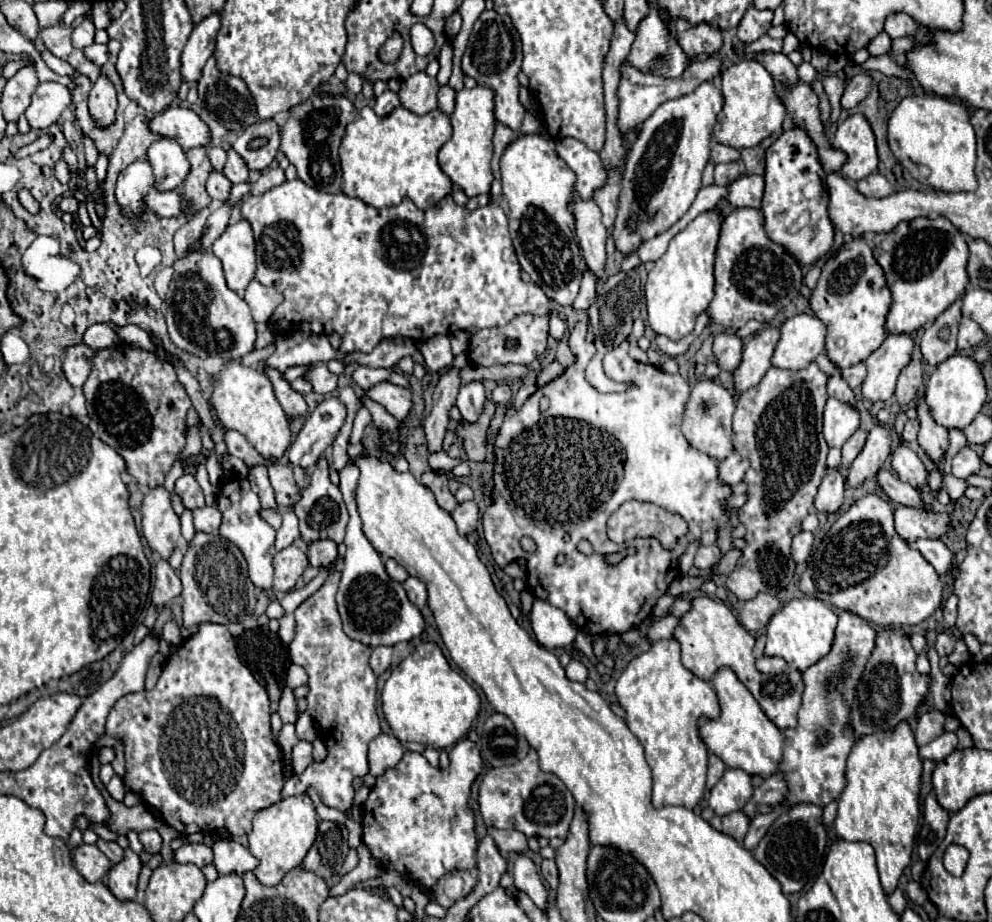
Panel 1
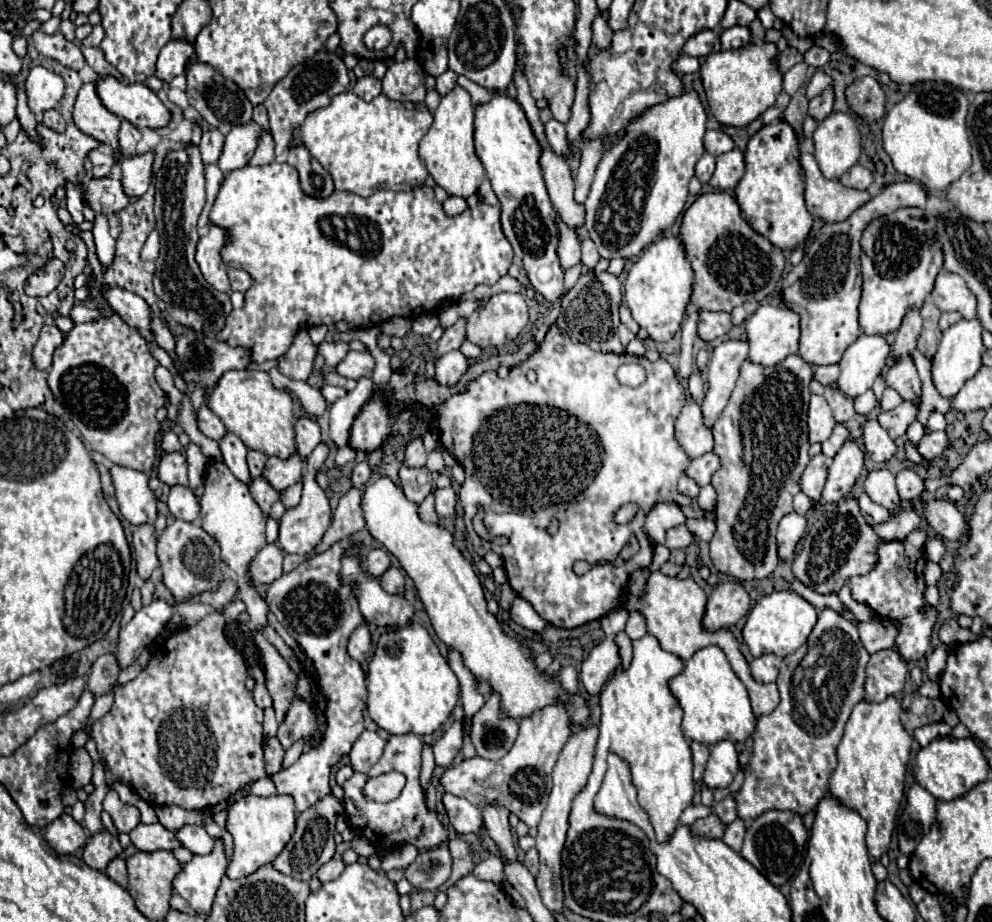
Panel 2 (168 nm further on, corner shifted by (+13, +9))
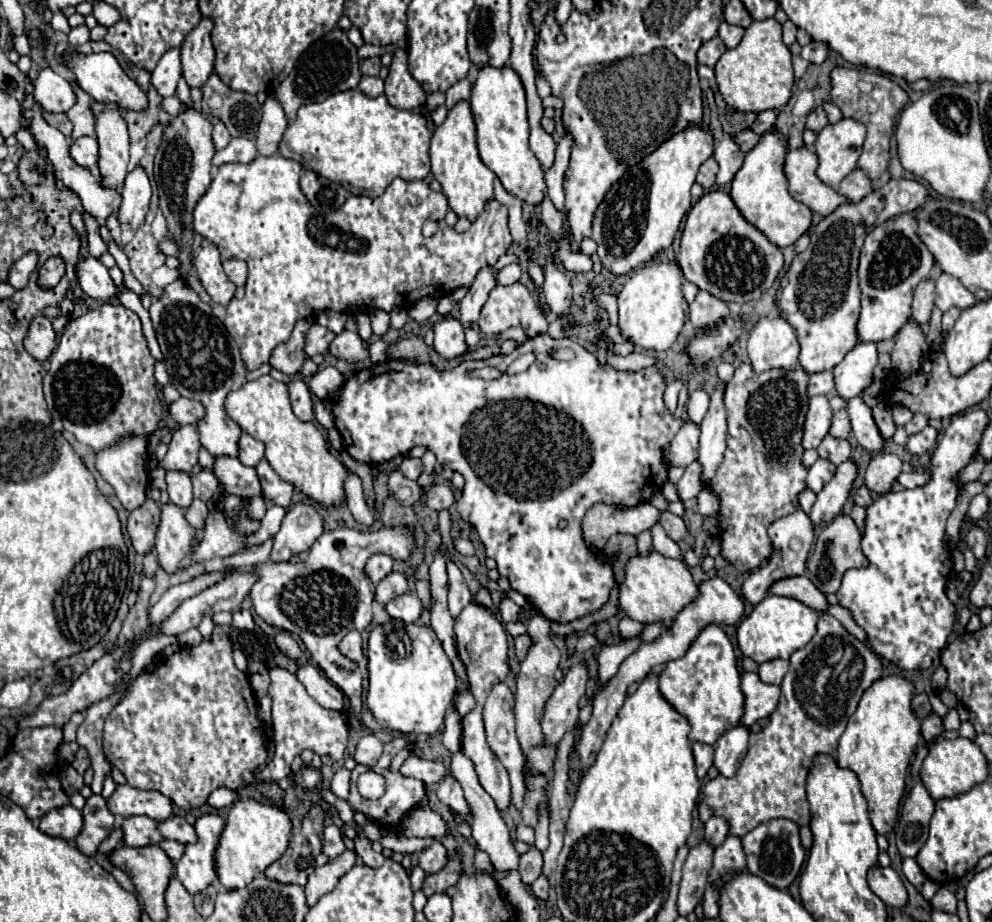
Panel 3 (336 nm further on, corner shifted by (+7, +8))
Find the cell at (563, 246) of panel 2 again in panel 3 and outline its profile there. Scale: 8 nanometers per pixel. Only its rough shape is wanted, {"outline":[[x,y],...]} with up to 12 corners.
{"outline":[[548,201],[540,203],[540,219],[550,229],[554,241],[568,237],[564,213]]}

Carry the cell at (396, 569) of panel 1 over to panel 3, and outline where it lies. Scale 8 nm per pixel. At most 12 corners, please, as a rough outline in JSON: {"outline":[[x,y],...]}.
{"outline":[[372,555],[364,571],[376,585],[392,571],[394,559]]}

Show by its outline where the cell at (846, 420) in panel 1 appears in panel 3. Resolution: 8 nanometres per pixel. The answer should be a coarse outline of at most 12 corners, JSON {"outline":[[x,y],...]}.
{"outline":[[826,395],[812,397],[804,421],[804,449],[828,435],[832,409]]}

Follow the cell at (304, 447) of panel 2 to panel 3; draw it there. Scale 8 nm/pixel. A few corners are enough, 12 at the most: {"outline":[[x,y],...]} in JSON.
{"outline":[[302,379],[288,383],[294,415],[314,419],[312,393]]}

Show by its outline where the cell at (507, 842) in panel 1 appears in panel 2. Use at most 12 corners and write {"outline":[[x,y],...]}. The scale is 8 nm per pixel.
{"outline":[[444,794],[444,808],[456,832],[484,828],[478,806]]}

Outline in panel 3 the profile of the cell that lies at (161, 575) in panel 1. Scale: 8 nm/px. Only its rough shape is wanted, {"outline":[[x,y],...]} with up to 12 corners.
{"outline":[[146,499],[128,515],[126,531],[140,555],[152,549],[160,507]]}

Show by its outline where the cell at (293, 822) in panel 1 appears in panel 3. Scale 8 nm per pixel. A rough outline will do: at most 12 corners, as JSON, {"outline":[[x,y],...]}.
{"outline":[[236,801],[216,847],[216,875],[246,887],[282,857],[284,809]]}

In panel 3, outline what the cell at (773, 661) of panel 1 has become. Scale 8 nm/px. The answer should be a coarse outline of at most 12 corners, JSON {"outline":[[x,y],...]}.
{"outline":[[772,659],[760,665],[764,683],[780,685],[788,671],[788,661]]}

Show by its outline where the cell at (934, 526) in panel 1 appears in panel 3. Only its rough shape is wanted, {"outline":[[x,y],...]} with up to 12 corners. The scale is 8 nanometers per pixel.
{"outline":[[878,453],[866,467],[866,487],[888,493],[902,461]]}

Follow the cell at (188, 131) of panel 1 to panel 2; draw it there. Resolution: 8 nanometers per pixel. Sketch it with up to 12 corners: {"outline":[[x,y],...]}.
{"outline":[[108,76],[96,90],[136,128],[164,128],[170,110],[146,84]]}

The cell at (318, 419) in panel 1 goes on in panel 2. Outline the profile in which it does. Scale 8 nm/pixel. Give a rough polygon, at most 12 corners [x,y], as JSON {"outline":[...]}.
{"outline":[[270,456],[264,478],[284,490],[302,478],[302,460]]}

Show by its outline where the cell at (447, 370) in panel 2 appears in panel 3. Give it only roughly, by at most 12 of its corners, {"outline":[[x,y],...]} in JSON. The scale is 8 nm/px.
{"outline":[[444,317],[434,325],[434,349],[446,359],[466,353],[464,325]]}

